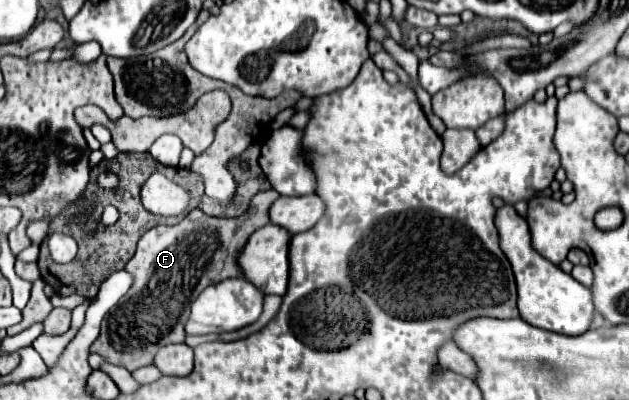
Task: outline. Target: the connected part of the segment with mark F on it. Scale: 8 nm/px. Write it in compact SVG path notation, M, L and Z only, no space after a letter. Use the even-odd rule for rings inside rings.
M269 189L257 193L249 211L237 219L205 219L201 209L193 209L177 225L157 225L149 229L139 239L137 251L127 263L127 271L133 273L135 283L123 301L105 315L101 333L91 345L91 353L99 353L109 363L135 371L151 365L161 347L183 343L191 303L205 287L229 277L241 277L241 267L237 263L239 253L247 239L269 223L269 207L277 199L279 193ZM213 223L219 227L213 227Z

